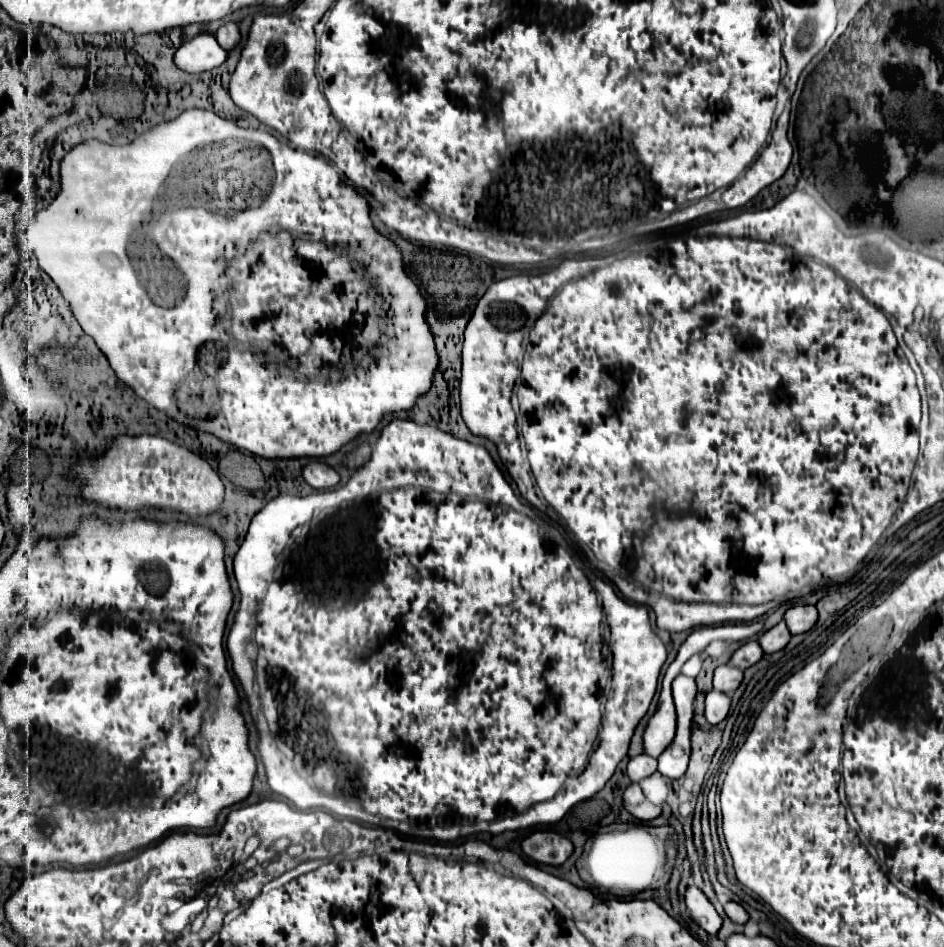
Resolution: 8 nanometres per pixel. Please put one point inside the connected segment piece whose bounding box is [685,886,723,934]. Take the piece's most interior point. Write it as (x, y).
(700, 909)

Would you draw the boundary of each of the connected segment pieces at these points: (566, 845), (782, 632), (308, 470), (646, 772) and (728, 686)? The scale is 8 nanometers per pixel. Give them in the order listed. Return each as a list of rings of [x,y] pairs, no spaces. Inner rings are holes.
[[[539,830],[521,842],[521,850],[525,852],[525,856],[529,856],[535,862],[559,866],[573,852],[573,844],[557,832]]]
[[[779,622],[779,624],[777,624],[777,626],[773,626],[771,630],[763,632],[763,634],[759,636],[759,640],[757,640],[757,642],[761,644],[763,652],[771,654],[771,652],[777,652],[777,650],[785,648],[785,646],[787,646],[787,642],[789,642],[789,638],[791,638],[791,634],[789,634],[789,630],[787,630],[785,622]]]
[[[309,462],[303,466],[301,474],[303,474],[303,480],[313,488],[327,490],[339,484],[339,474],[325,462]]]
[[[645,754],[631,758],[627,764],[627,776],[631,782],[639,782],[639,780],[651,776],[655,770],[657,770],[657,760],[651,756],[645,756]]]
[[[725,664],[725,666],[719,666],[715,670],[713,688],[719,690],[719,692],[723,692],[723,694],[729,694],[731,696],[739,688],[741,680],[743,680],[743,672],[739,668],[733,668],[733,666]]]

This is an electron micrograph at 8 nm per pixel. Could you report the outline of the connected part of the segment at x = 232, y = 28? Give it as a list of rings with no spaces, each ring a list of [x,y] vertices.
[[[225,22],[225,24],[219,26],[219,30],[215,32],[215,38],[217,38],[217,42],[219,42],[221,48],[231,50],[231,48],[239,42],[241,36],[239,36],[239,28],[237,28],[235,22]]]

